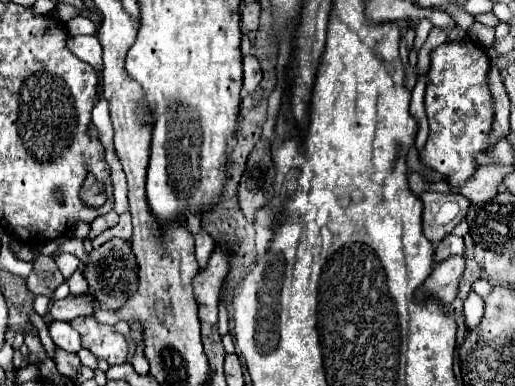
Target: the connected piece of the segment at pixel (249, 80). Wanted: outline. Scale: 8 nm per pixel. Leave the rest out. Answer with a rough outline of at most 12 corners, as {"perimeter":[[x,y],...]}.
{"perimeter":[[255,56],[243,58],[243,90],[253,92],[261,82]]}

